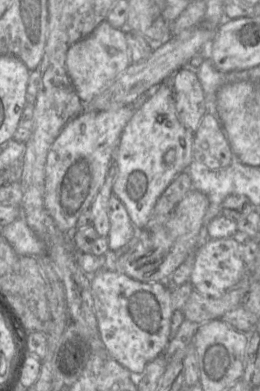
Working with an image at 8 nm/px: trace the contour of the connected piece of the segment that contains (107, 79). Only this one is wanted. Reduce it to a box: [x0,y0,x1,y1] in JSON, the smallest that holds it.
[66,21,131,103]

